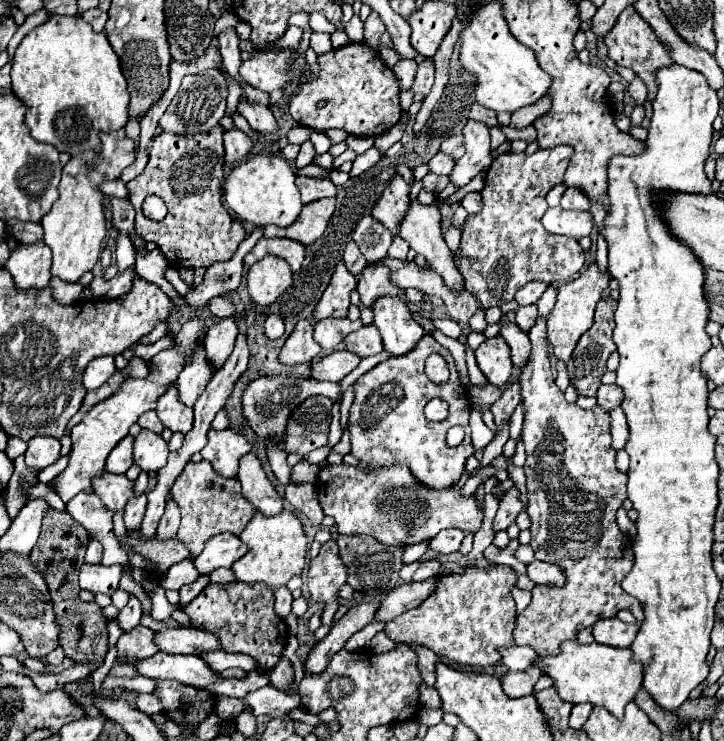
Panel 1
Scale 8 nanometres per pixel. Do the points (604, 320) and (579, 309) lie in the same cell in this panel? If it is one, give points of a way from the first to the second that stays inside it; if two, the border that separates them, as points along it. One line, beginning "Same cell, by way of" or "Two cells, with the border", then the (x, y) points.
Two cells, with the border (567, 363), (572, 357), (572, 352), (574, 352), (578, 340), (593, 325), (596, 304), (603, 298)

